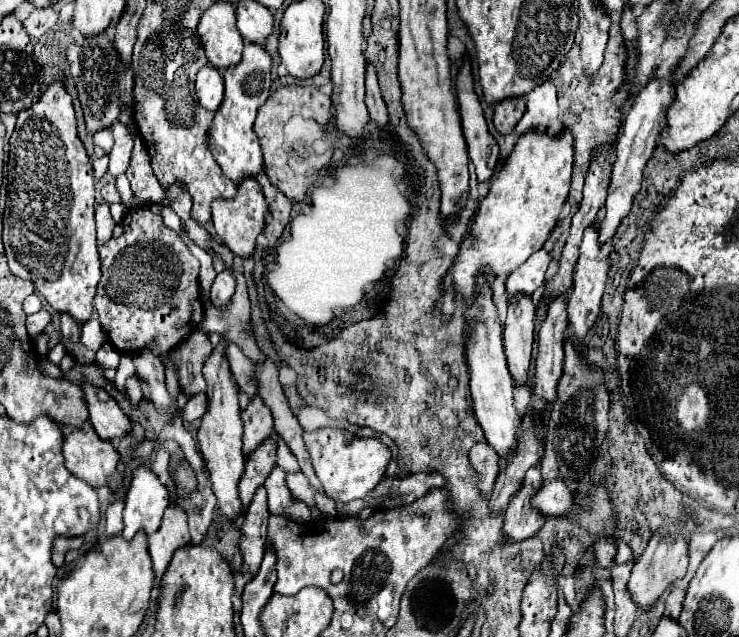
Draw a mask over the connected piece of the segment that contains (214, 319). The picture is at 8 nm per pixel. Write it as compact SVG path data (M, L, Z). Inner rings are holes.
M236 271L236 293L232 297L232 305L230 307L226 307L224 311L218 311L214 307L206 307L206 303L204 303L204 309L206 309L206 317L204 317L202 325L200 325L200 329L204 333L220 333L228 341L238 343L242 347L244 355L248 359L252 359L252 361L262 361L264 359L262 353L260 353L260 349L258 349L258 345L254 343L254 339L250 339L250 335L244 333L244 327L248 327L248 319L250 319L250 299L248 299L248 289L246 289L246 279L244 279L242 273Z

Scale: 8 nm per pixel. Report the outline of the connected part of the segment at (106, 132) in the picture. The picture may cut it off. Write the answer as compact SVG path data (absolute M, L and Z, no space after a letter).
M108 127L108 129L102 129L102 131L96 131L96 133L92 135L92 139L94 139L94 143L100 145L106 153L112 149L112 129L110 129L110 127Z

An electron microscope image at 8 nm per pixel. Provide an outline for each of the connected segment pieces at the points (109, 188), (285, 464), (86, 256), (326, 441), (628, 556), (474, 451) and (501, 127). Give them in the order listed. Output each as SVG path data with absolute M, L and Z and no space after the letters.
M106 183L100 193L102 193L102 199L106 203L120 203L122 201L122 197L120 197L120 193L118 193L118 189L116 189L114 183Z
M278 443L278 461L276 461L286 473L298 473L300 465L286 443Z
M62 81L50 83L36 105L18 113L18 123L10 137L6 179L8 195L4 209L4 249L10 271L18 277L30 279L54 311L64 311L78 323L86 321L94 311L94 295L100 281L100 255L94 227L96 179L90 157L78 137L72 97Z
M324 427L312 433L304 433L304 441L310 451L314 471L326 495L340 503L362 499L368 491L372 491L382 481L388 463L392 459L392 451L380 439L354 437L350 431L342 431L342 429Z
M614 541L614 545L616 545L616 555L614 555L614 563L626 563L626 561L634 561L634 557L632 557L632 551L630 551L630 547L624 543L624 541Z
M478 443L470 449L470 467L478 475L478 489L482 493L490 493L490 489L494 485L494 479L500 471L498 461L500 461L500 457L486 443Z
M524 95L498 101L494 105L494 125L496 125L496 129L504 135L510 133L516 127L516 123L520 121L520 117L524 115L524 109L526 109Z

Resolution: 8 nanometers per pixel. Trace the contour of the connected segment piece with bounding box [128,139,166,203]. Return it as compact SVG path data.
M136 139L134 153L132 153L130 167L128 167L128 179L130 179L132 191L140 199L146 199L148 203L164 201L166 189L158 183L158 179L150 167L150 157L146 153L146 145L142 139Z

